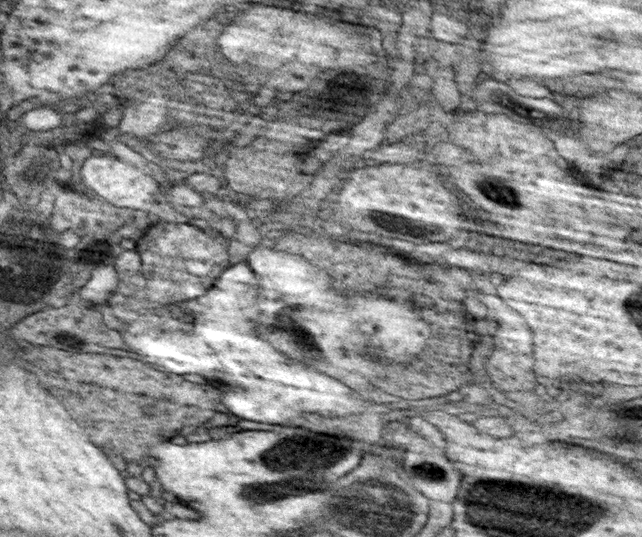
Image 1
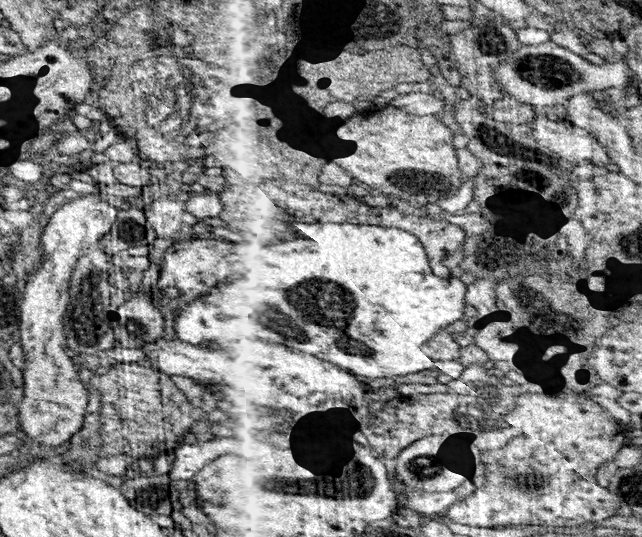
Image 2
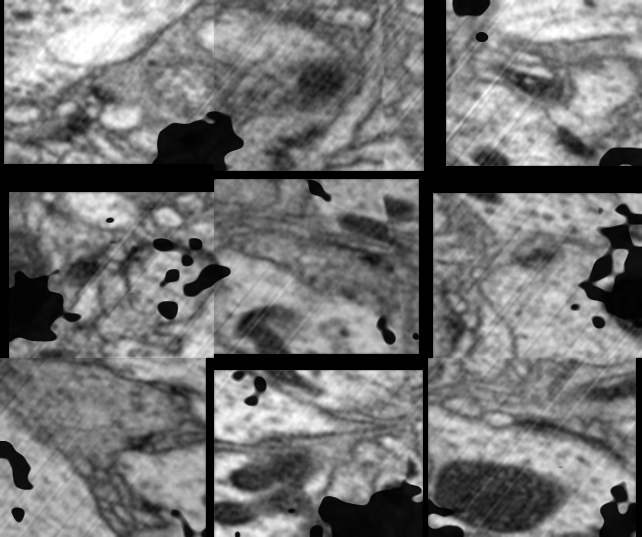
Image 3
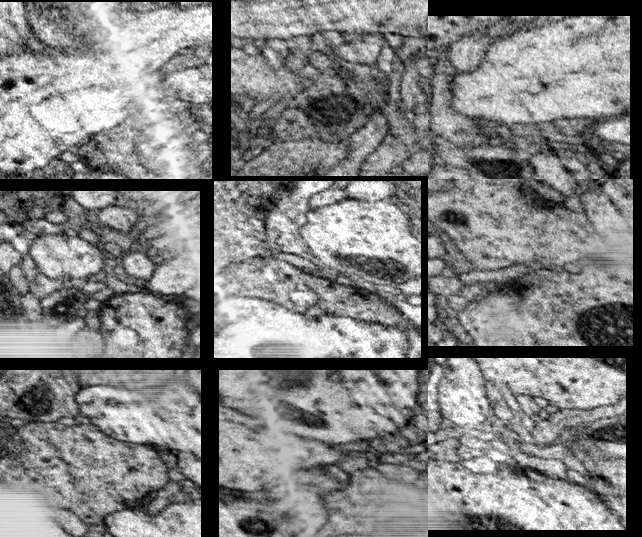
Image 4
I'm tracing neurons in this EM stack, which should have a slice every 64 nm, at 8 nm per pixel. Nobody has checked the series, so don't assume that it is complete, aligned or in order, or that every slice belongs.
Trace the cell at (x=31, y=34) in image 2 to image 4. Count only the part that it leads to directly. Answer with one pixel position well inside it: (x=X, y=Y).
(x=0, y=16)

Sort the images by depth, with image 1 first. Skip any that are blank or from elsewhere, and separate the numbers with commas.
1, 3, 4, 2

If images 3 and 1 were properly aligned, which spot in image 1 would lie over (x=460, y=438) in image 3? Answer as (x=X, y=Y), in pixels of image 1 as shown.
(x=490, y=457)

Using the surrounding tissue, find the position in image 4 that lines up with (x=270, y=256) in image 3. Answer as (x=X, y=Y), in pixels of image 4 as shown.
(x=260, y=294)

